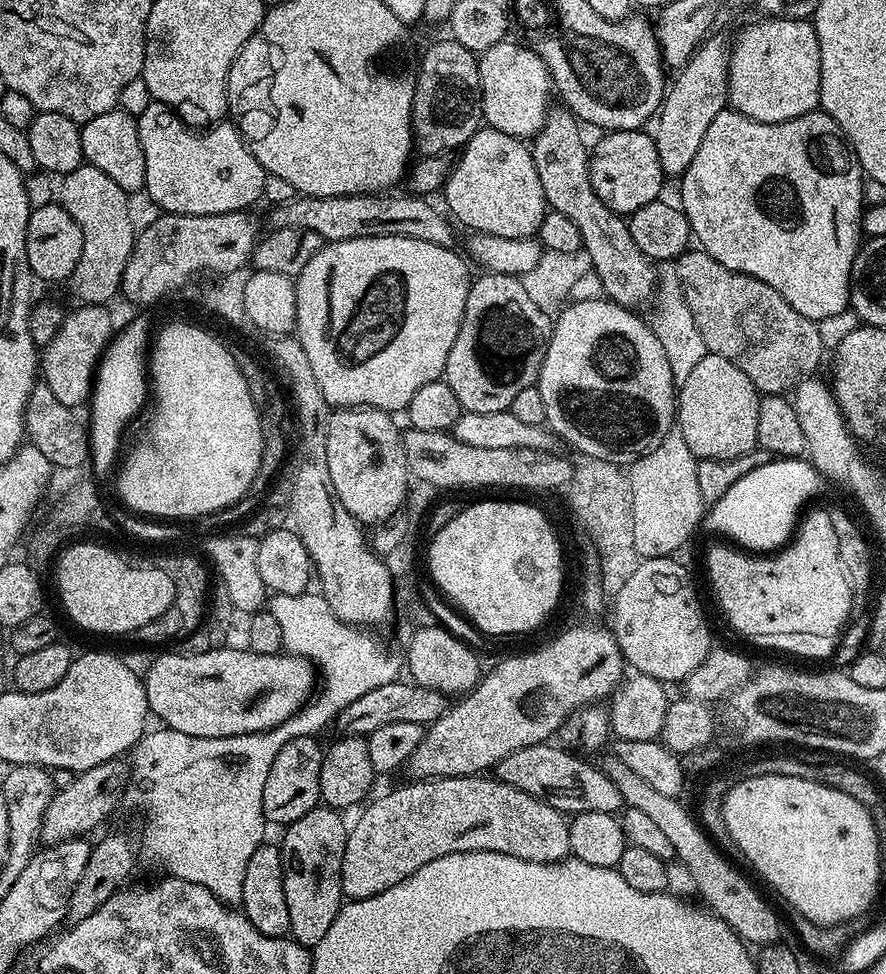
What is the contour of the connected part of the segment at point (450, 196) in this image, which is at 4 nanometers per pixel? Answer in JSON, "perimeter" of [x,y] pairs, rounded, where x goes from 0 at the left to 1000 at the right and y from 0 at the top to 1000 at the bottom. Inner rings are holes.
{"perimeter":[[[544,129],[515,162],[501,186],[499,202],[500,213],[516,231],[525,230],[533,238],[562,240],[562,244],[604,243],[608,239],[616,206],[600,153],[588,141]]]}

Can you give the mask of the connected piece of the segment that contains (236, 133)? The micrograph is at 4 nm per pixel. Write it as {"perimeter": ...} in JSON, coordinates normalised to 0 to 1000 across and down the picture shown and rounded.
{"perimeter":[[[173,105],[153,120],[156,146],[160,146],[160,158],[165,162],[165,187],[163,197],[181,213],[182,219],[240,222],[256,218],[274,218],[298,200],[298,171],[280,153],[270,131],[262,125],[249,125],[234,133],[221,134],[209,127],[194,112]]]}

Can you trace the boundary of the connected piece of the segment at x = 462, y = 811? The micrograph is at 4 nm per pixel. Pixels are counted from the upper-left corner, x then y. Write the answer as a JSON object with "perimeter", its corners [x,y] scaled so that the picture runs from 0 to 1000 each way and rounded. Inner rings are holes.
{"perimeter":[[[551,795],[474,799],[465,804],[470,805],[456,805],[424,822],[421,820],[403,840],[402,847],[394,849],[391,873],[386,877],[386,910],[393,924],[431,918],[431,914],[440,914],[440,910],[449,910],[449,906],[476,893],[481,885],[490,885],[503,877],[561,875],[613,887],[629,887],[642,878],[643,856],[638,835],[594,815],[594,811],[585,811]]]}

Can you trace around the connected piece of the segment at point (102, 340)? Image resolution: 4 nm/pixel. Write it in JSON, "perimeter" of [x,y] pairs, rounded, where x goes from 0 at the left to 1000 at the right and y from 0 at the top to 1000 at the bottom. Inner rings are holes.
{"perimeter":[[[112,312],[86,315],[88,316],[82,320],[78,319],[73,323],[59,350],[47,358],[44,377],[47,392],[56,396],[61,409],[65,409],[70,417],[82,421],[89,420],[89,415],[100,414],[113,367],[117,364],[117,359],[129,344],[126,324],[121,320],[123,318],[121,315]]]}

